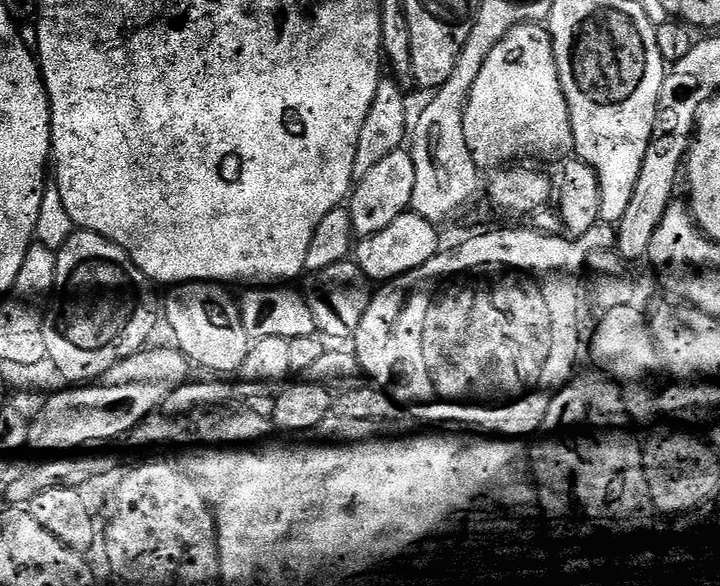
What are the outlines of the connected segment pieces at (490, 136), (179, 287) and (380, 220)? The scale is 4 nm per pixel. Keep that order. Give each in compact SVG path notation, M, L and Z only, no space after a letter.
M525 22L516 24L506 35L500 39L498 46L494 46L494 50L490 50L490 54L486 58L486 62L482 66L482 70L478 74L478 78L472 87L472 93L468 95L468 103L464 105L464 129L466 130L466 146L470 146L470 154L474 158L477 169L496 170L501 166L507 165L509 162L520 162L523 156L541 156L544 160L552 160L555 156L564 158L573 151L572 143L572 123L570 122L570 114L568 113L568 103L564 97L562 90L562 82L558 78L558 66L554 62L554 54L552 53L552 39L548 37L547 27L540 28L533 22Z
M194 280L191 284L177 284L171 289L168 297L162 300L162 320L168 323L172 331L175 347L179 348L193 365L209 368L212 372L239 373L242 362L248 353L250 337L246 334L246 326L242 326L240 306L237 297L231 296L229 289L219 282Z
M401 150L386 154L382 162L377 162L364 176L355 181L354 187L346 201L346 207L352 223L352 231L363 238L386 230L394 218L412 207L414 194L414 162L411 151Z

